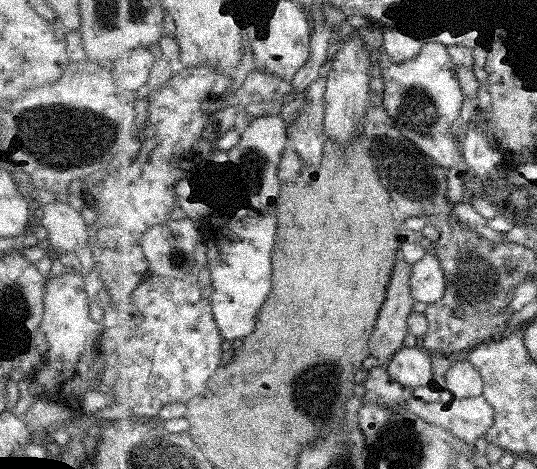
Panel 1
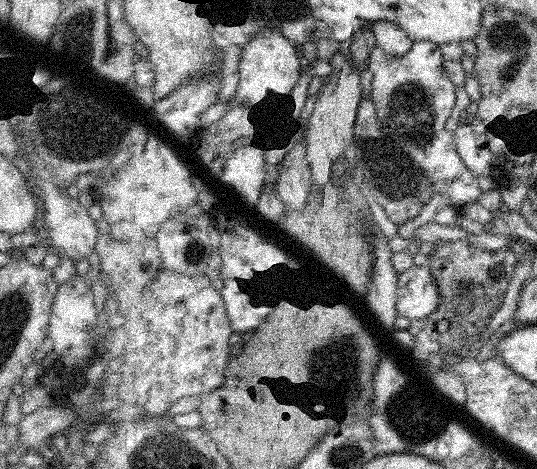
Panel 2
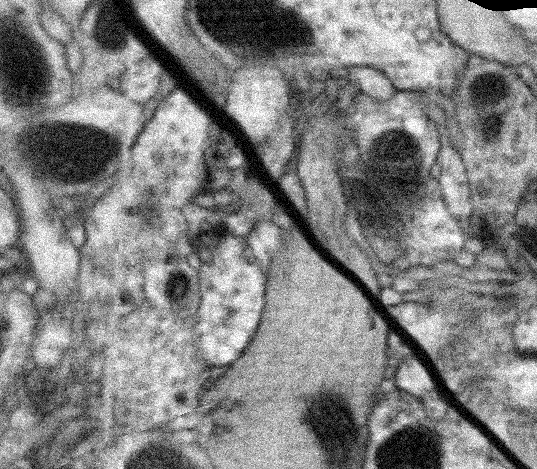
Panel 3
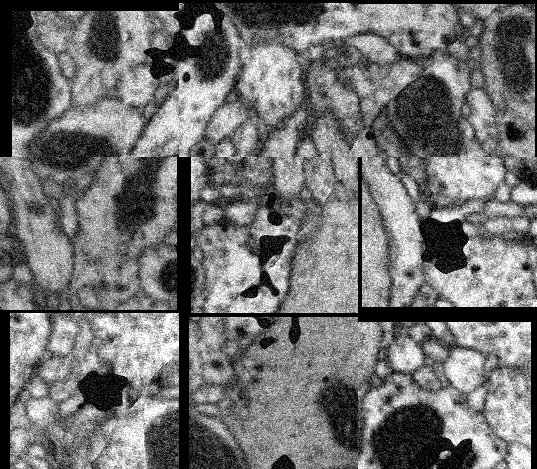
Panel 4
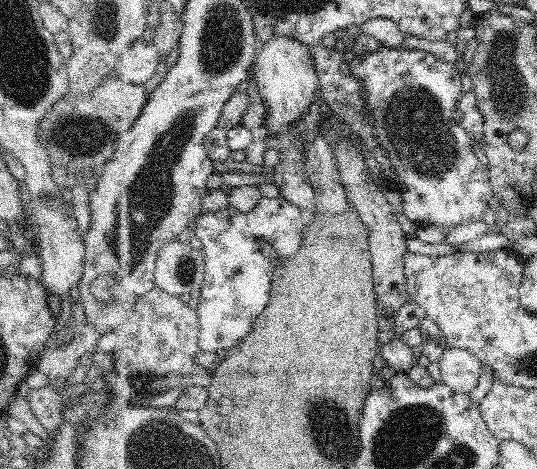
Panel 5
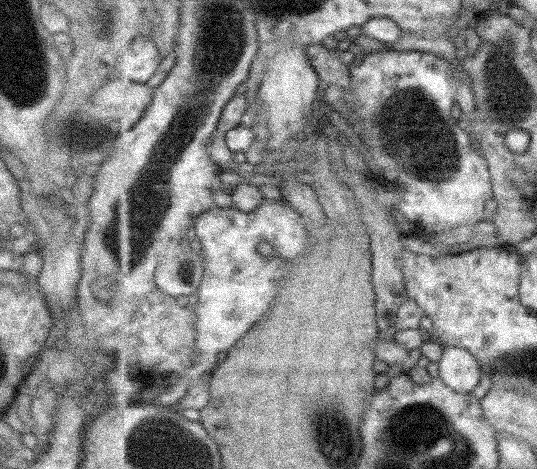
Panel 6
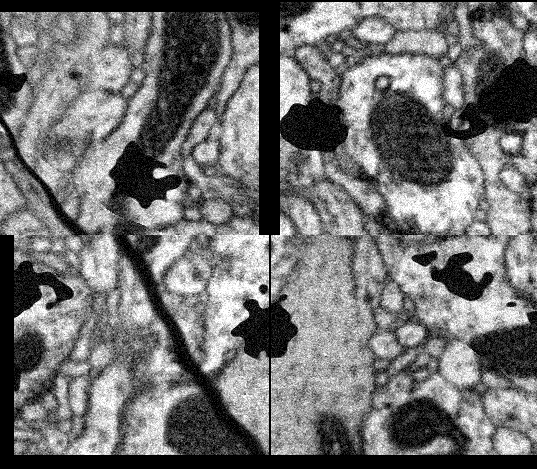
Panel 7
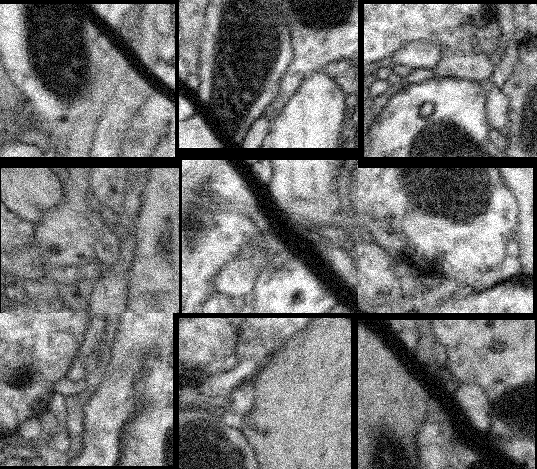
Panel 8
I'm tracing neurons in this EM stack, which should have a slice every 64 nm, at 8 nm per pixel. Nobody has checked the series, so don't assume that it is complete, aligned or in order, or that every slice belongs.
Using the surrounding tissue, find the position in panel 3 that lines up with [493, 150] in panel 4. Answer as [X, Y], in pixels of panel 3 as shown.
[462, 207]

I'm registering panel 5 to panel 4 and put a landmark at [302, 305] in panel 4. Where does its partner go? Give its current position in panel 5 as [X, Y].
[280, 316]

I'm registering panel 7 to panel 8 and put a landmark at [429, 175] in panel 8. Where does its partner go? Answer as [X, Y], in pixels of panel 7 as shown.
[397, 140]

